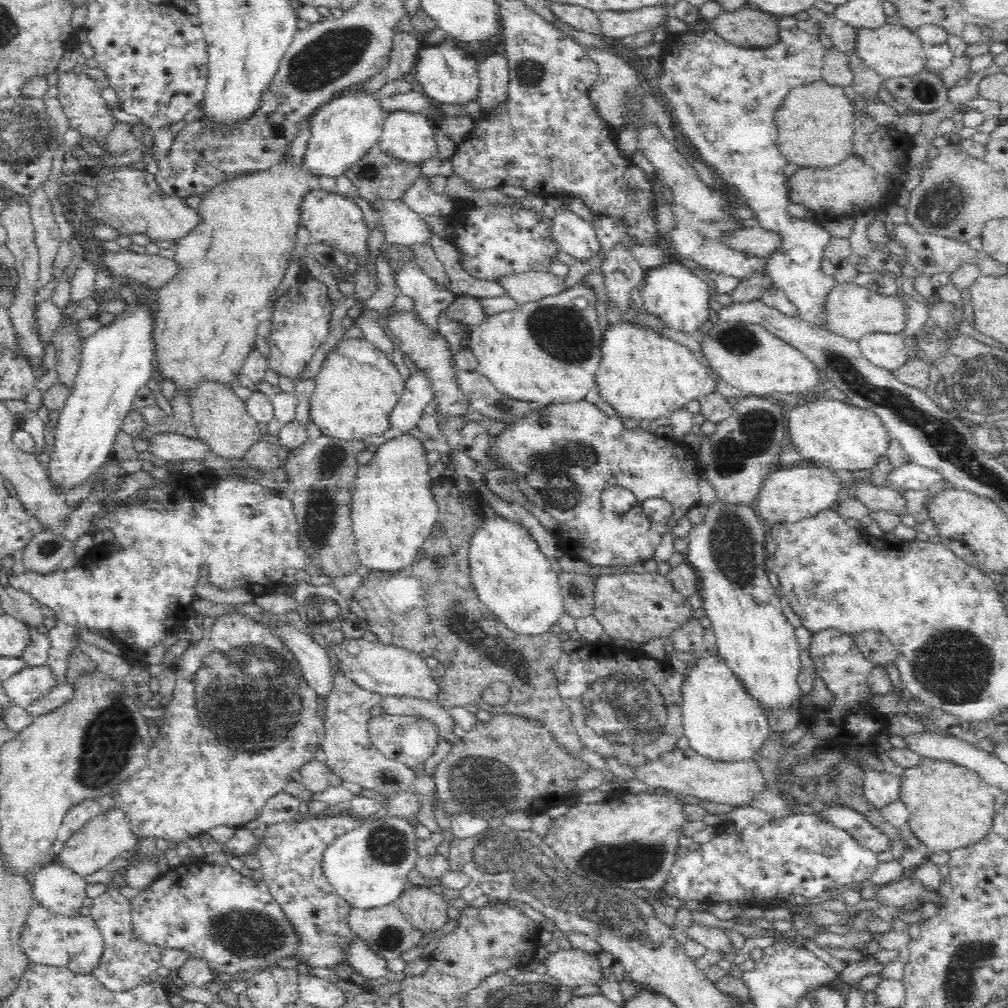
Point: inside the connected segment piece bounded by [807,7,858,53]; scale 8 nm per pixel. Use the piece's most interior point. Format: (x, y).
(842, 35)

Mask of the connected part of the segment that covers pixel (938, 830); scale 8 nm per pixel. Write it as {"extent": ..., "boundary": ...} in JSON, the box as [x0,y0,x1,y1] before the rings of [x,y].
{"extent":[899,758,998,852],"boundary":[[[921,758],[921,762],[904,769],[899,800],[910,812],[908,830],[932,852],[951,851],[970,846],[984,838],[993,826],[998,795],[972,771],[954,762]]]}

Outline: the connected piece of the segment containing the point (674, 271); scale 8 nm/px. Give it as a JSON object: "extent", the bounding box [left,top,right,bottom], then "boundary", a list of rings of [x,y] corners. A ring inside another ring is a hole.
{"extent":[639,261,710,334],"boundary":[[[677,261],[650,269],[639,289],[642,307],[659,318],[664,328],[692,334],[700,331],[710,318],[710,292],[706,282],[693,275]]]}

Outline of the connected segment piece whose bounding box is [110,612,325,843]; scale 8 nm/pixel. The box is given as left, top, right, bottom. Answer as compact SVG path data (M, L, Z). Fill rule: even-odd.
M230 612L223 614L220 617L215 618L213 622L212 628L210 631L203 630L203 637L200 640L197 640L195 643L192 643L184 654L181 654L172 666L172 670L175 674L176 686L173 692L173 698L169 700L169 703L165 706L166 711L163 716L160 718L159 722L159 734L158 738L154 739L154 746L152 746L152 750L150 750L150 758L148 758L148 766L143 770L140 770L137 774L126 778L119 786L114 790L110 795L114 798L116 802L115 809L122 810L122 813L126 816L128 821L130 822L130 828L138 838L142 839L150 839L150 838L164 838L167 841L176 841L183 842L188 840L189 838L198 838L201 834L207 833L208 830L212 830L212 828L216 828L217 826L230 826L234 828L244 827L248 822L252 822L254 820L260 820L262 810L264 810L264 806L268 804L270 798L274 798L277 794L280 794L282 791L286 789L286 786L290 784L293 779L290 777L292 771L299 770L306 762L309 762L311 759L315 758L315 752L321 748L323 742L323 736L325 733L325 721L322 719L322 714L318 714L318 696L319 694L307 684L306 678L303 677L302 671L299 669L298 663L294 660L294 655L284 647L284 644L280 643L278 639L276 639L276 635L268 629L268 627L264 627L264 625L260 623L256 623L250 619L244 619L244 617L240 617L238 613ZM190 682L195 682L195 688L190 688Z

